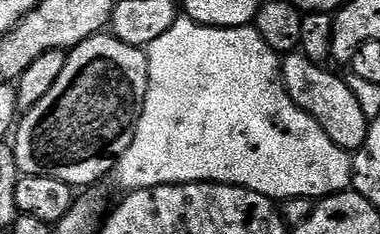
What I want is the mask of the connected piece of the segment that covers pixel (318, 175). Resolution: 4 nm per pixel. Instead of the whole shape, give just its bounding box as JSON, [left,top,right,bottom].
[116,16,353,201]

